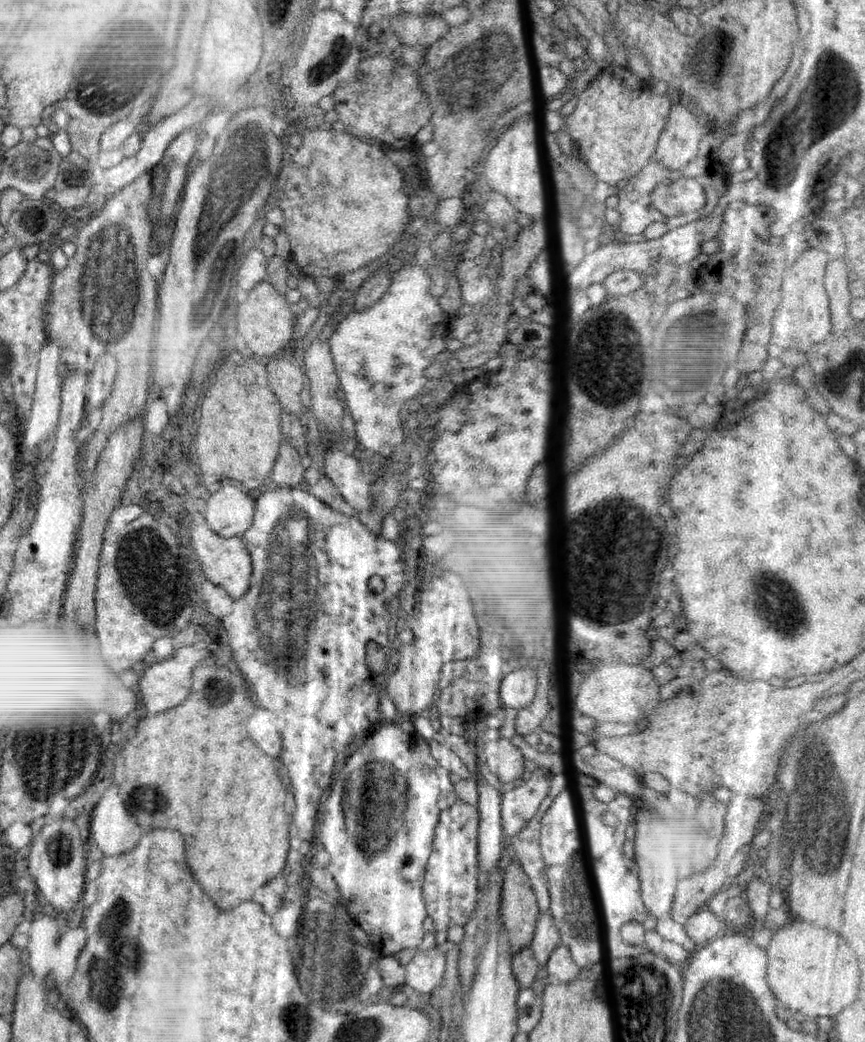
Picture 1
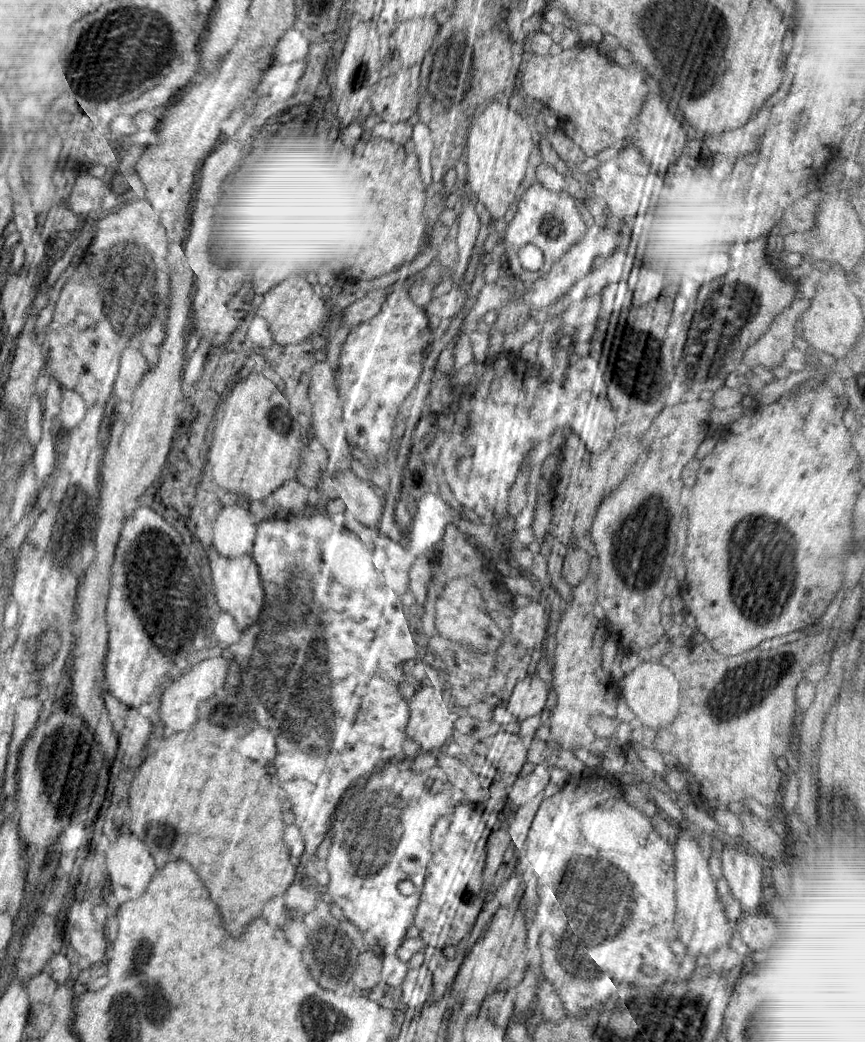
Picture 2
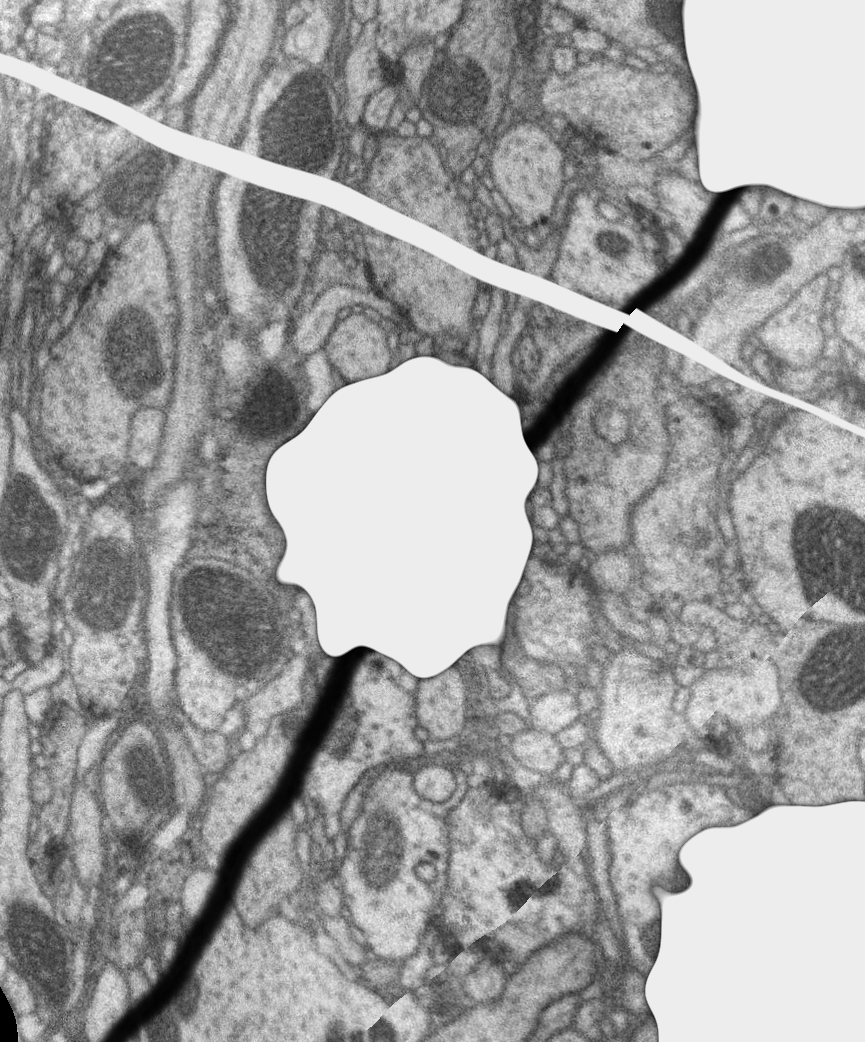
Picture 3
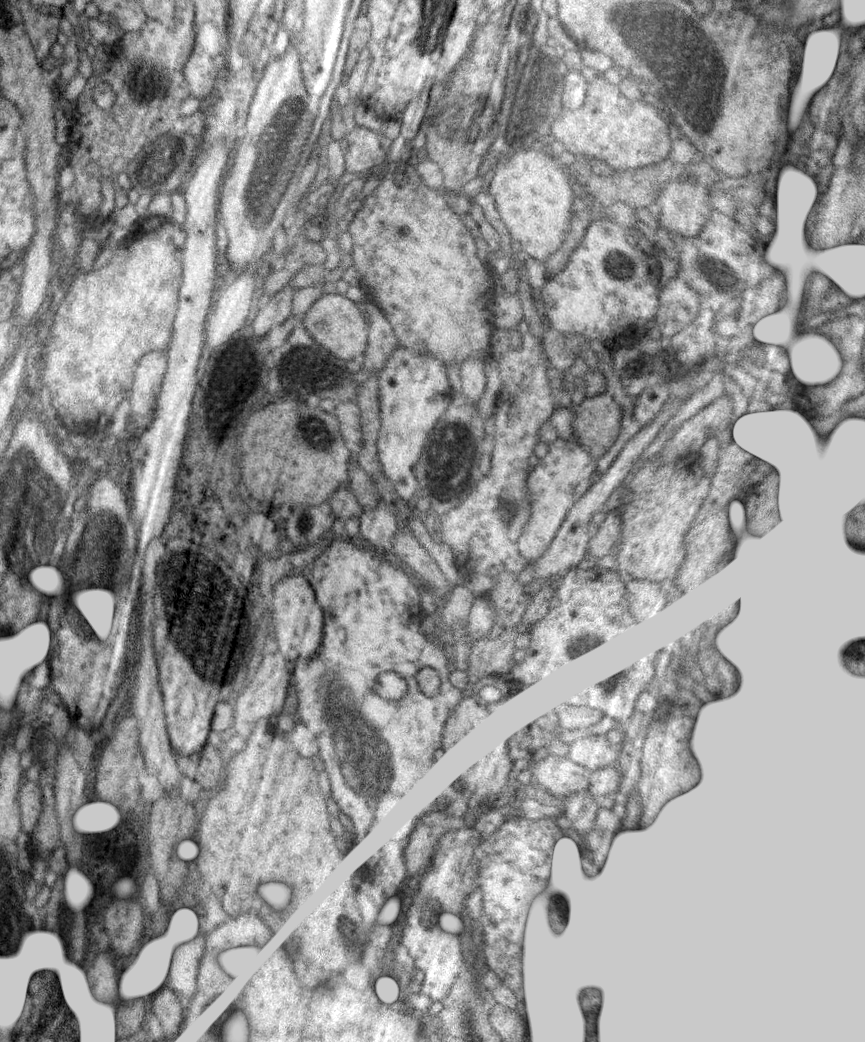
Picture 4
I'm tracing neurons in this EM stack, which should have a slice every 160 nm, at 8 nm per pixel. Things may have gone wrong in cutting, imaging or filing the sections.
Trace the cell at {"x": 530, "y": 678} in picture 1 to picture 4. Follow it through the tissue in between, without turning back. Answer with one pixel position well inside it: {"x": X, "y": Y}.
{"x": 595, "y": 752}

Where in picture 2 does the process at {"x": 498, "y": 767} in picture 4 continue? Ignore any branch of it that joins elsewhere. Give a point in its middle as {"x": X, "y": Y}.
{"x": 433, "y": 709}

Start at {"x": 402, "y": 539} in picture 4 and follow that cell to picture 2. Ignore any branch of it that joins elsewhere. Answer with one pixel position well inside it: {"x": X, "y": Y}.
{"x": 354, "y": 496}

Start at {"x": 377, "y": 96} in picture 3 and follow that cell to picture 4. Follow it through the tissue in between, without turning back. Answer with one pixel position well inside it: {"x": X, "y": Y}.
{"x": 364, "y": 153}

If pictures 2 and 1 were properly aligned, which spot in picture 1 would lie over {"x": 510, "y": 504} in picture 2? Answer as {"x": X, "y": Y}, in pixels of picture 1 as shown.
{"x": 525, "y": 508}

